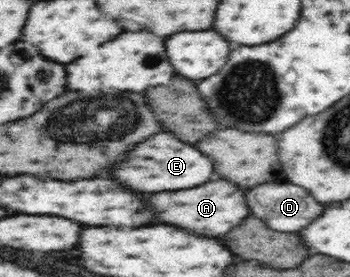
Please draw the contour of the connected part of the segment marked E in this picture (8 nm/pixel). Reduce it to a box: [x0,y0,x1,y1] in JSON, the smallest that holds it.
[114,132,212,192]

